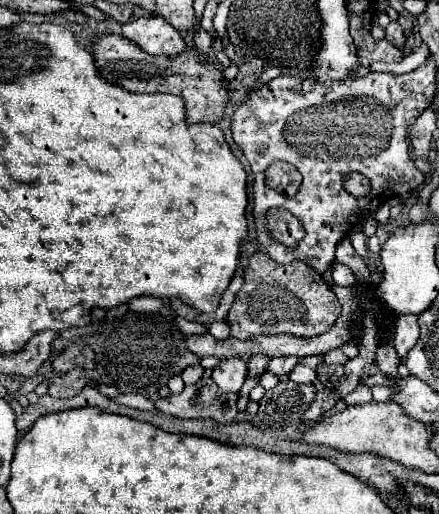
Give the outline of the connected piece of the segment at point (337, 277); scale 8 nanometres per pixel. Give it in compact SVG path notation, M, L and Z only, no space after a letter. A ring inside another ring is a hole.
M335 264L333 280L337 282L337 286L353 286L355 284L355 276L353 276L351 268L343 266L343 264Z

